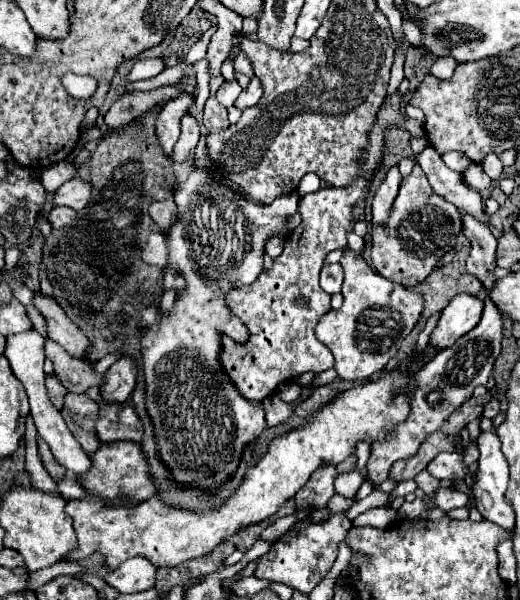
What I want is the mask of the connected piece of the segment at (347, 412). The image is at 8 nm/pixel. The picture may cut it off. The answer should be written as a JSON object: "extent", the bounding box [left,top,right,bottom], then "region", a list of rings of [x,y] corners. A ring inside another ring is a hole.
{"extent":[64,361,422,569],"region":[[[422,361],[412,367],[410,375],[404,375],[400,369],[396,369],[378,375],[376,381],[344,391],[330,405],[314,413],[314,417],[308,423],[304,423],[298,431],[290,431],[282,437],[276,437],[268,453],[258,461],[258,465],[248,469],[244,483],[220,511],[178,511],[164,505],[158,497],[150,497],[146,501],[140,501],[138,505],[120,503],[114,507],[108,507],[98,497],[82,497],[68,501],[66,513],[76,523],[78,547],[76,551],[72,551],[72,555],[66,555],[64,559],[86,559],[88,555],[100,551],[100,555],[104,555],[104,561],[112,569],[136,555],[146,557],[156,567],[176,567],[188,559],[196,559],[210,553],[218,543],[234,535],[240,527],[260,523],[274,515],[290,497],[296,495],[298,489],[306,485],[310,475],[320,465],[338,465],[356,451],[358,441],[374,443],[386,435],[386,431],[382,429],[400,425],[408,417],[410,399],[406,395],[398,395],[394,399],[394,393],[408,385],[412,375],[420,367]]]}

